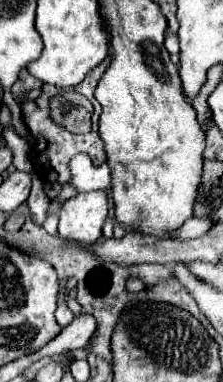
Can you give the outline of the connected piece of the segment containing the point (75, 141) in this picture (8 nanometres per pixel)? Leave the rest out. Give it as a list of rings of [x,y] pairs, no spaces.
[[[43,86],[43,94],[39,100],[33,100],[33,102],[25,102],[21,106],[21,112],[23,112],[23,120],[31,132],[31,136],[35,138],[35,144],[33,144],[33,164],[35,168],[39,170],[39,154],[47,158],[49,162],[49,168],[55,172],[55,182],[57,184],[67,184],[71,180],[71,172],[69,172],[69,160],[79,154],[79,152],[87,152],[93,160],[93,166],[99,166],[105,162],[105,146],[103,146],[103,140],[97,132],[97,120],[99,120],[99,114],[101,114],[101,106],[97,104],[95,106],[95,112],[93,112],[93,128],[89,134],[71,134],[69,130],[65,130],[63,126],[55,124],[49,116],[49,100],[51,96],[55,96],[55,88],[51,86]]]

